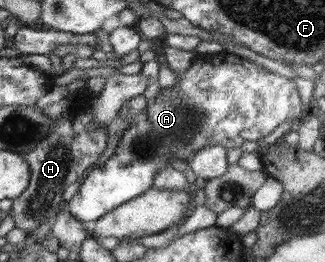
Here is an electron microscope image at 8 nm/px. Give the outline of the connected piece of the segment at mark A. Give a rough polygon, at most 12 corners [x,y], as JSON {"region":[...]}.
{"region":[[197,54],[67,202],[97,221],[172,159],[302,118],[294,81]]}

